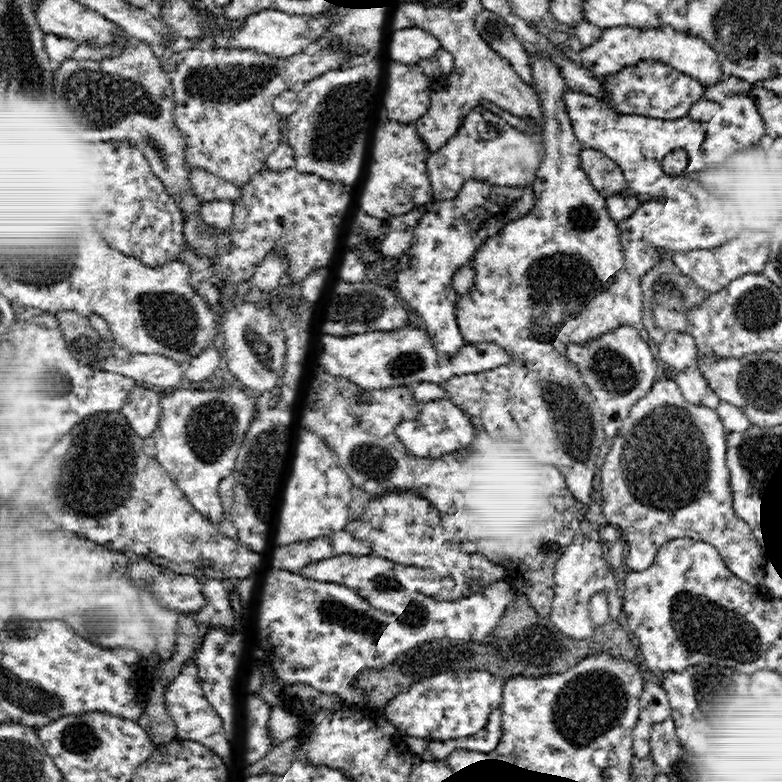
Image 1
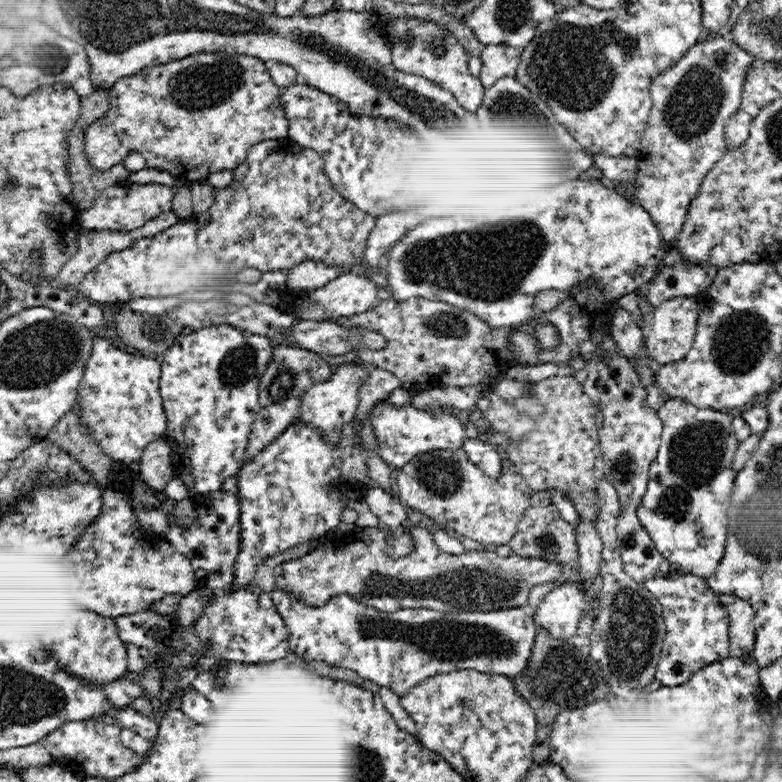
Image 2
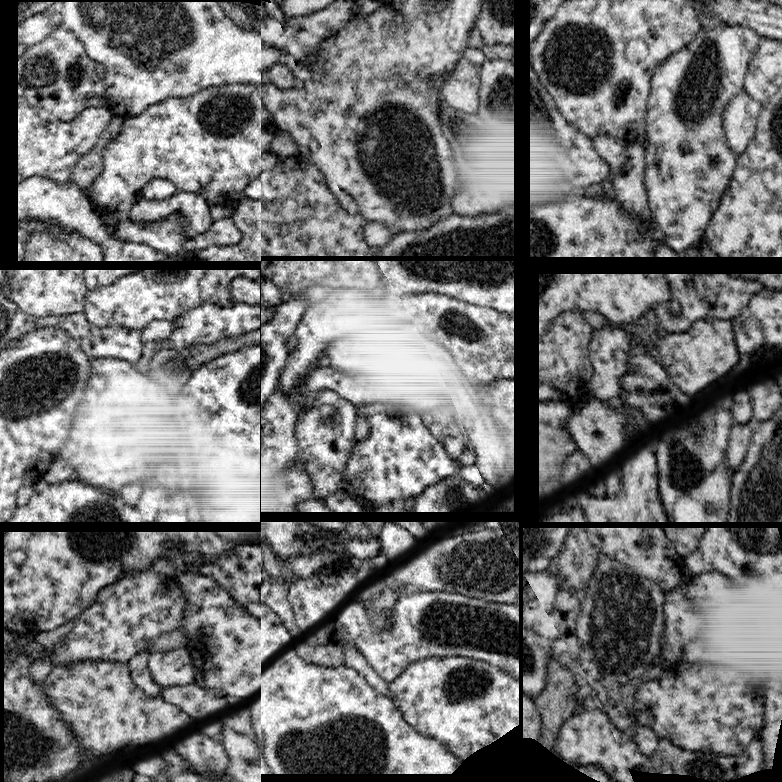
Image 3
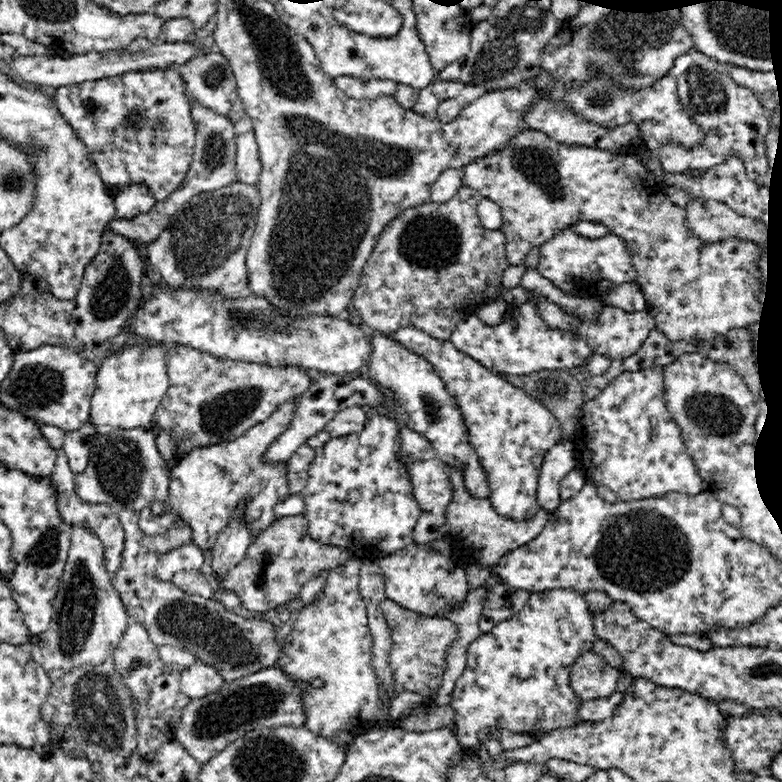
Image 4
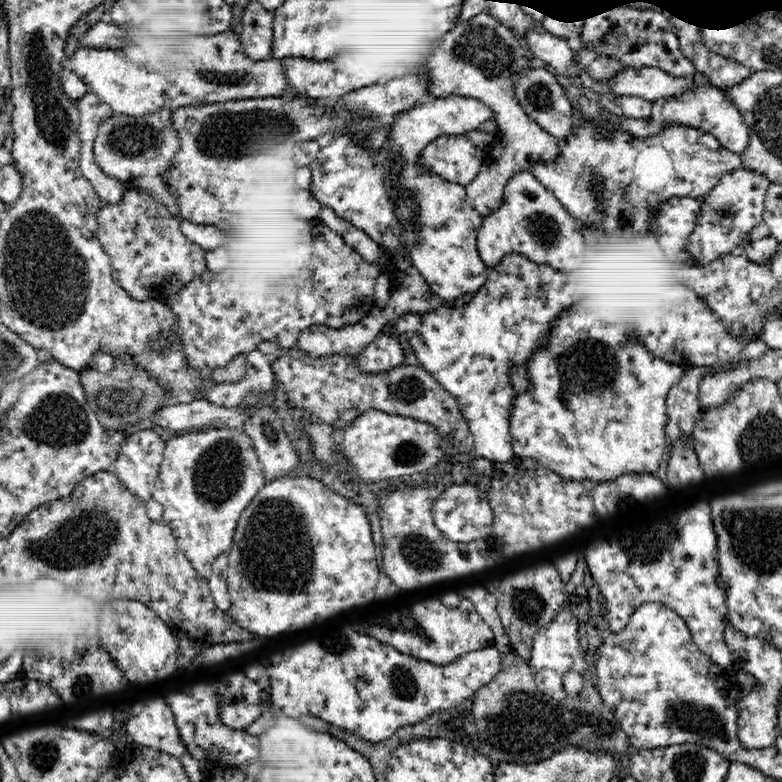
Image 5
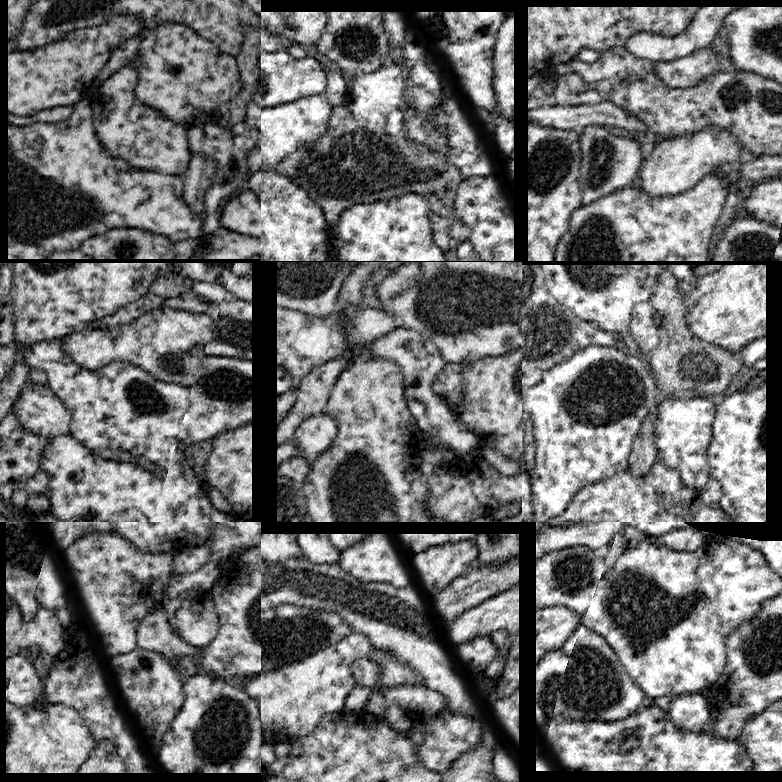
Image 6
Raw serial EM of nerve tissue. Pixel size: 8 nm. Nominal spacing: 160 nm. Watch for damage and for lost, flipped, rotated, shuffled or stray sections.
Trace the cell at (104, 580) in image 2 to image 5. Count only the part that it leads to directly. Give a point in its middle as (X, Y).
(143, 647)

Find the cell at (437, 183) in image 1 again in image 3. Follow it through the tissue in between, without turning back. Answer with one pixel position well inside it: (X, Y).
(506, 103)

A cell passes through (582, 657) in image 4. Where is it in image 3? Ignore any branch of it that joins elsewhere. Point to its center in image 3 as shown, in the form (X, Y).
(170, 669)

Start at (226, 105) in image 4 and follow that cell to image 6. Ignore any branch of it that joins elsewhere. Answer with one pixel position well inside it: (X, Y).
(572, 577)

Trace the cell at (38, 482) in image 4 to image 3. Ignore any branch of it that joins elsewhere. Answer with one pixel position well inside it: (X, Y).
(696, 479)

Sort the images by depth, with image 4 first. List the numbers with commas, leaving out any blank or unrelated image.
4, 3, 2, 6, 5, 1

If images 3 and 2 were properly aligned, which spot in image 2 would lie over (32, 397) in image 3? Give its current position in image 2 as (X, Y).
(23, 367)

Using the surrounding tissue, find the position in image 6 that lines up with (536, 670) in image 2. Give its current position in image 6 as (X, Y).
(336, 166)

